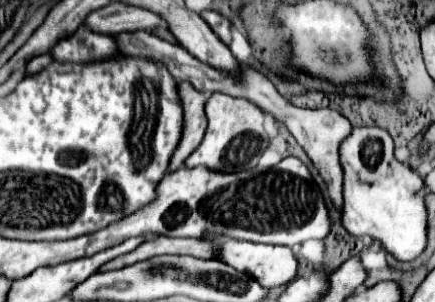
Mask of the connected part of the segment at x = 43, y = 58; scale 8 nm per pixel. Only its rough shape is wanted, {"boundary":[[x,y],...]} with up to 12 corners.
{"boundary":[[49,53],[33,57],[27,63],[25,77],[43,71],[53,57]]}

